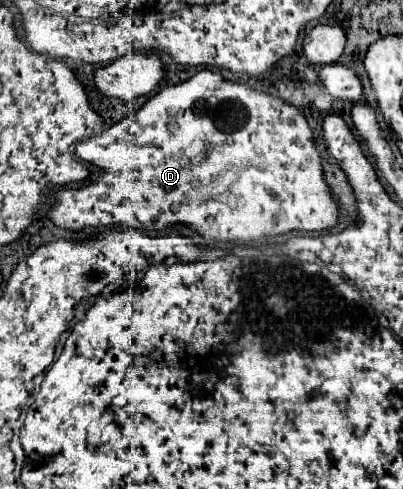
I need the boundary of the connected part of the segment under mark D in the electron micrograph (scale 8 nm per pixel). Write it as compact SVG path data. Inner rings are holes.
M203 69L197 75L193 75L191 79L179 83L179 85L171 85L161 89L153 99L149 99L137 113L133 113L131 117L125 117L123 121L115 123L113 127L109 127L107 131L103 131L101 135L89 137L87 141L81 141L75 145L75 153L77 157L81 157L83 161L95 165L98 169L98 175L93 183L85 185L83 189L61 189L57 193L57 205L47 213L47 217L57 223L63 229L71 229L71 231L79 231L83 227L99 227L99 225L127 225L131 229L140 229L142 231L151 231L151 229L165 229L167 225L173 223L185 223L189 227L193 227L197 233L201 233L207 239L213 241L255 241L261 237L271 237L271 235L281 235L281 233L289 233L289 231L323 231L329 229L337 223L337 205L329 193L329 187L323 179L323 171L321 171L321 155L315 147L313 141L313 133L303 117L303 113L299 109L295 109L293 105L271 97L267 93L259 93L253 91L245 85L239 83L231 83L225 81L219 73L211 71L211 69Z

